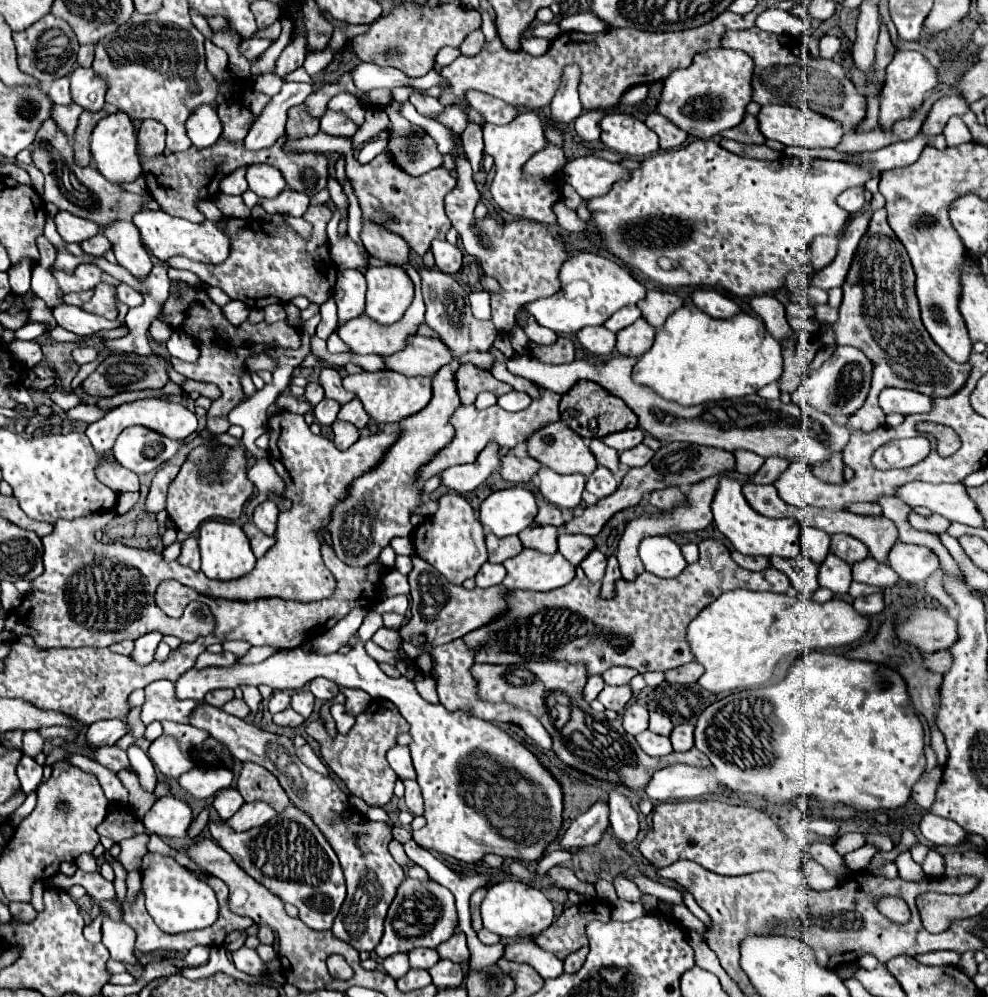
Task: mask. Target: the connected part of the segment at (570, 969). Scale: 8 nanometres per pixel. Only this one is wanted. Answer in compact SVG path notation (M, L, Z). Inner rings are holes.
M585 946L585 948L577 950L577 952L573 952L571 956L567 956L567 958L565 958L565 972L567 972L567 974L573 974L573 972L577 972L577 970L583 966L583 962L585 962L585 956L587 956L587 952L589 952L589 948Z

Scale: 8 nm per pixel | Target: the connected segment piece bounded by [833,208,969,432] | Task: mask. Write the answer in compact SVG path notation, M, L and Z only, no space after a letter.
M879 208L871 214L869 228L859 242L851 270L843 284L843 302L839 320L833 324L837 344L847 344L863 350L873 366L873 384L865 404L849 418L851 430L875 430L883 424L883 410L877 406L877 396L885 386L917 390L931 398L951 396L957 392L969 374L969 364L957 364L933 344L929 332L921 324L919 304L915 296L915 274L909 256L887 224L887 210Z

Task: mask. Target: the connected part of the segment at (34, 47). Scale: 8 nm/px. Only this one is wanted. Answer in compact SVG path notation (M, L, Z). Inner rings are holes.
M47 14L45 18L35 22L31 28L27 28L23 32L13 32L13 40L17 46L19 68L23 72L35 76L43 84L51 84L51 80L55 80L55 78L69 76L75 68L75 56L79 50L79 42L77 42L75 32L71 30L71 26L61 18Z

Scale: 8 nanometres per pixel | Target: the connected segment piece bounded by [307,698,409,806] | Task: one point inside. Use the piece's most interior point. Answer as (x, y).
(358, 758)

